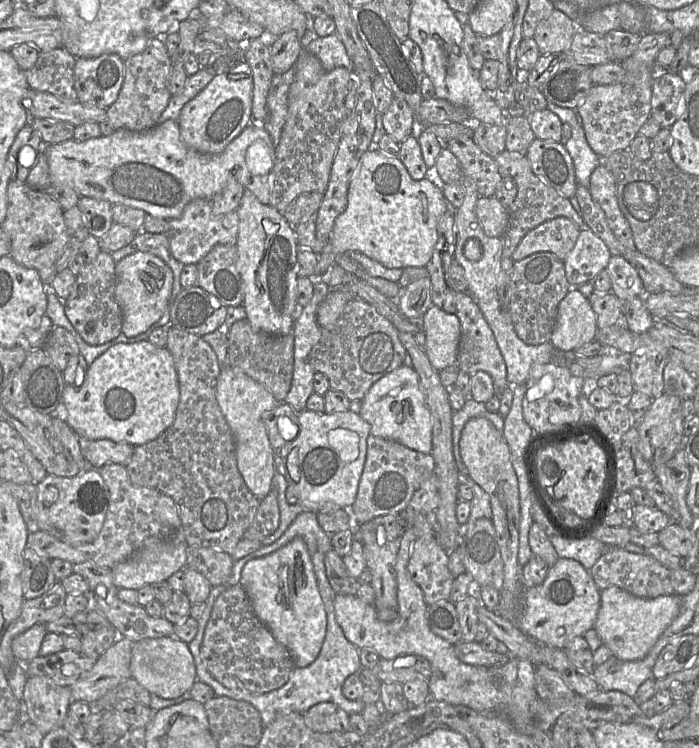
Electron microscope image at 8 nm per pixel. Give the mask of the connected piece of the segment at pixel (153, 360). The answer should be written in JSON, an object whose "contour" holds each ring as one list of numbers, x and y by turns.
{"contour":[[148,339,111,346,88,367,83,385,66,385,62,395,68,411,66,422,77,436,90,440,109,439,132,446,152,441,169,428,174,422,179,399,179,381,172,354,165,346,158,347]]}

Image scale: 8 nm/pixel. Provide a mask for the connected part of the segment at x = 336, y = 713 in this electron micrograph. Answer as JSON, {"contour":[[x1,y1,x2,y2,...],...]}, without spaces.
{"contour":[[321,702,312,706,304,717,306,725,315,732,351,731,349,714,332,702]]}

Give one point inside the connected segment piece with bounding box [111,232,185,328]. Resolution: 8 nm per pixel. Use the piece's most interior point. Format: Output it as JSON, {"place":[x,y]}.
{"place":[157,244]}

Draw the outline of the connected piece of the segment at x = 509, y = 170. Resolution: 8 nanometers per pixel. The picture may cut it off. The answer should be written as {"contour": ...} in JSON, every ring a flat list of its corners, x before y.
{"contour":[[503,151,495,158,502,177,512,177,517,184,517,195,508,208,508,226,502,236,503,253,505,257,512,257,522,238,532,229,545,221,556,217,567,217,575,222,581,231,588,229,582,216,573,208,570,200,554,188,539,179,532,171,529,160,518,152]]}

